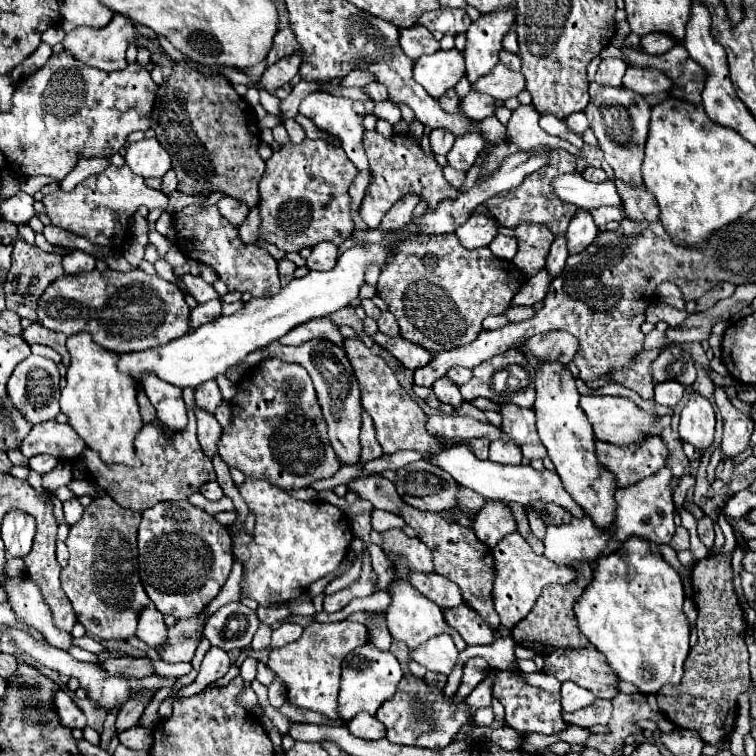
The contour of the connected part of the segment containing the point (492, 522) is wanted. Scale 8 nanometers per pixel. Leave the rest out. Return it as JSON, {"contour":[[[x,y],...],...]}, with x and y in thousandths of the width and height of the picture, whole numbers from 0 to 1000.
{"contour":[[[644,663],[642,671],[626,687],[626,702],[631,713],[636,713],[636,718],[652,726],[665,710],[681,705],[684,694],[668,665]]]}

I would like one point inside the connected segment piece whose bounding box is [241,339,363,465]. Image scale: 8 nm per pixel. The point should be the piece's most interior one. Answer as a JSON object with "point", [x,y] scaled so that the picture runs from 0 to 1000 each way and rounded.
{"point":[448,522]}

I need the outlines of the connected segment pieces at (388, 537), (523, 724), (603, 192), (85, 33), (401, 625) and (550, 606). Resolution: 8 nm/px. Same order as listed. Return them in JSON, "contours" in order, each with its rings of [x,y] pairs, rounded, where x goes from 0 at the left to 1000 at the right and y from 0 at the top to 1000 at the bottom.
{"contours":[[[[512,700],[507,708],[507,729],[515,734],[522,734],[522,737],[533,737],[538,742],[538,750],[541,755],[549,755],[549,758],[575,758],[573,753],[573,731],[570,726],[557,716],[557,713],[546,713],[546,710],[538,710],[533,705],[533,700]]],[[[663,888],[652,903],[652,922],[657,922],[663,927],[663,933],[668,935],[671,959],[687,970],[708,970],[710,967],[710,970],[721,970],[721,972],[739,972],[742,967],[747,967],[753,962],[745,954],[742,919],[718,914],[713,909],[702,909],[694,901],[684,898],[684,890]]],[[[745,229],[729,237],[729,253],[747,269],[766,276],[790,276],[795,271],[821,271],[821,261],[811,239],[782,242],[769,229]]],[[[152,20],[136,38],[102,36],[83,52],[83,62],[104,81],[136,94],[165,91],[165,67],[181,49],[179,33],[165,20]]],[[[520,769],[520,782],[517,782],[517,800],[512,803],[512,827],[515,827],[515,837],[522,848],[533,848],[541,858],[554,856],[557,851],[562,851],[567,843],[583,840],[583,837],[594,837],[607,862],[616,857],[616,851],[611,843],[591,827],[586,806],[581,800],[575,800],[573,795],[562,792],[549,776],[544,776],[538,769]]],[[[769,745],[769,750],[761,750],[763,758],[769,761],[769,766],[763,766],[763,771],[753,771],[753,774],[724,774],[716,784],[716,790],[710,792],[705,808],[676,832],[676,840],[681,845],[681,851],[705,858],[708,864],[716,866],[726,866],[734,858],[771,858],[779,853],[776,843],[769,837],[758,800],[763,798],[763,792],[771,787],[774,776],[782,774],[784,769],[784,755],[779,745]]]]}

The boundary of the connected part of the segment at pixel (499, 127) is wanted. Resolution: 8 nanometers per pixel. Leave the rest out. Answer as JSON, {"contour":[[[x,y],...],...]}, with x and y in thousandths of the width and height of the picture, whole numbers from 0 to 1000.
{"contour":[[[646,155],[636,161],[628,160],[644,189],[660,192],[669,187],[669,167],[667,167],[656,155]]]}

